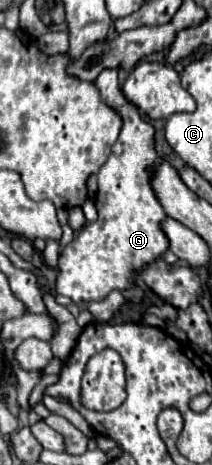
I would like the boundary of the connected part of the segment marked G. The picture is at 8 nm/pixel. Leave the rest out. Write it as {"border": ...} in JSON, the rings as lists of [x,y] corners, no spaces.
{"border":[[[104,69],[94,79],[94,85],[102,101],[122,117],[122,131],[108,161],[98,171],[98,219],[84,225],[60,251],[56,293],[70,297],[74,303],[102,301],[110,291],[134,289],[142,267],[156,263],[164,257],[164,251],[168,251],[168,237],[162,231],[166,213],[152,187],[152,167],[160,163],[154,149],[154,127],[150,121],[144,121],[140,111],[122,95],[116,69]]]}

